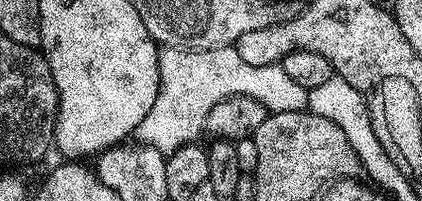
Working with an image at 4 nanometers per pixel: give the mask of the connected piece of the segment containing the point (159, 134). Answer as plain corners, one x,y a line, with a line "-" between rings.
228,46
226,48
206,48
205,50
197,50
196,52
192,48
163,48
159,54
159,89
157,90
157,98
153,98
153,107
150,108
149,114
145,114
145,118
141,118
141,126
137,126
134,130
133,136
140,145
156,148
161,153
170,154
176,152
181,146
198,141
201,133
204,131
203,122
209,110
213,110
213,106
217,106
217,102
221,102
225,98
230,96
248,96
249,98
255,98
261,101
263,105
267,108
268,113
295,113
306,111
308,104
308,94
309,90
303,86
298,85
292,77
290,77
287,72
285,72
282,63
270,64
269,66
253,66
249,62
245,62
241,59
241,54
237,54
237,50
234,46

